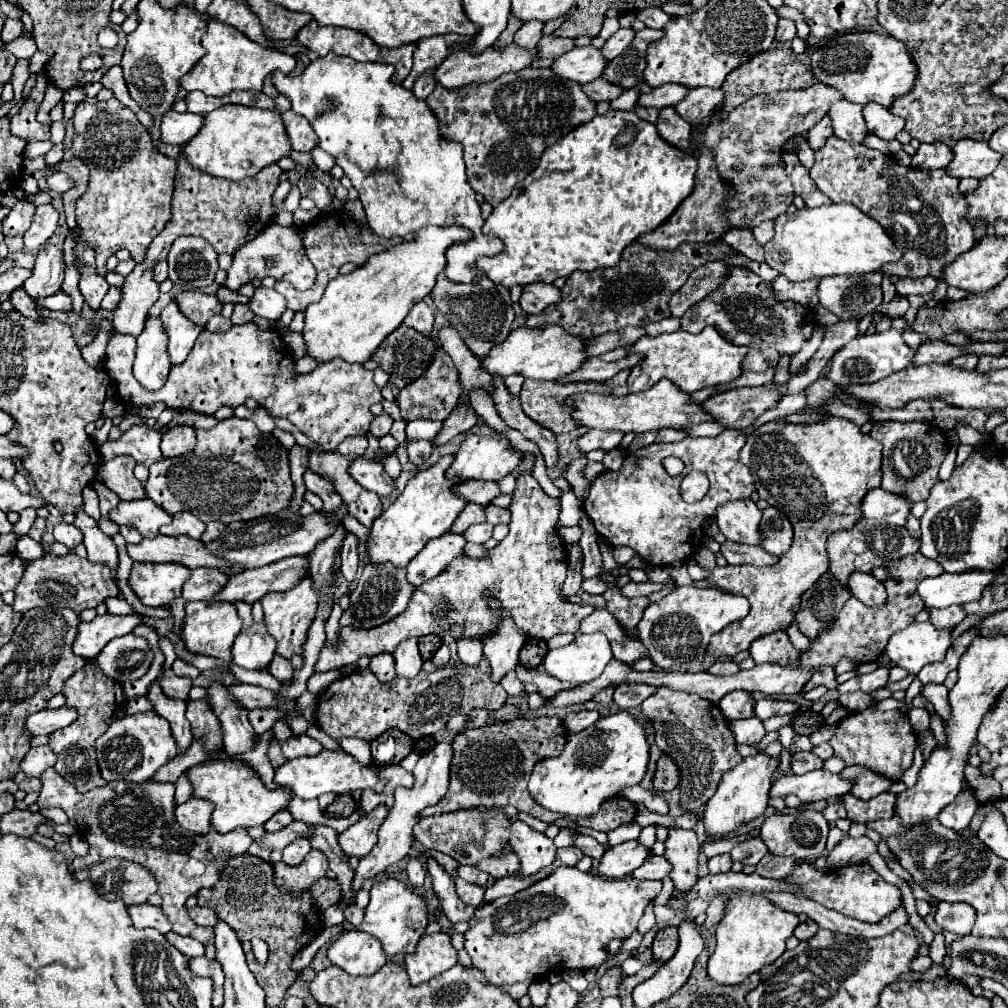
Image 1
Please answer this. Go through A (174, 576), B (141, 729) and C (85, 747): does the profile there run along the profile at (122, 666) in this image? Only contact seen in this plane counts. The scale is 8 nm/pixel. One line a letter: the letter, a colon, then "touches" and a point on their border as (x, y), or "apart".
A: apart
B: apart
C: touches (108, 676)

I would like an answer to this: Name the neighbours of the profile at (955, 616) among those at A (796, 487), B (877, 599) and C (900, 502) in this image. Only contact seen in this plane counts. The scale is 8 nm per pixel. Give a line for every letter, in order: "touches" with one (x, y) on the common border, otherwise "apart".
A: apart
B: apart
C: apart

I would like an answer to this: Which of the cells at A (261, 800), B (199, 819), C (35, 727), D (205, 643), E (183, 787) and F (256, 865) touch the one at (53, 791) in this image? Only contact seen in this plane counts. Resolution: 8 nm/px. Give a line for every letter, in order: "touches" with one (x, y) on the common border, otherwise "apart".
A: touches (227, 832)
B: touches (187, 829)
C: apart
D: apart
E: touches (173, 795)
F: touches (221, 872)

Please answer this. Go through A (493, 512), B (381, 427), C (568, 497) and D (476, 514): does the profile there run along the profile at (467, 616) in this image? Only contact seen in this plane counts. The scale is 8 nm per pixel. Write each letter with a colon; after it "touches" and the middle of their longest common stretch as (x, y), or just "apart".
A: touches (510, 516)
B: apart
C: touches (559, 510)
D: apart

